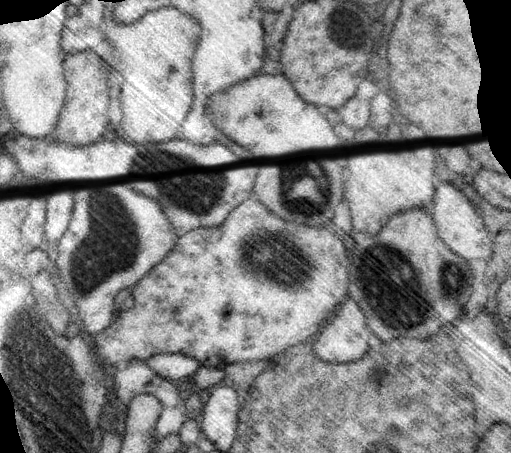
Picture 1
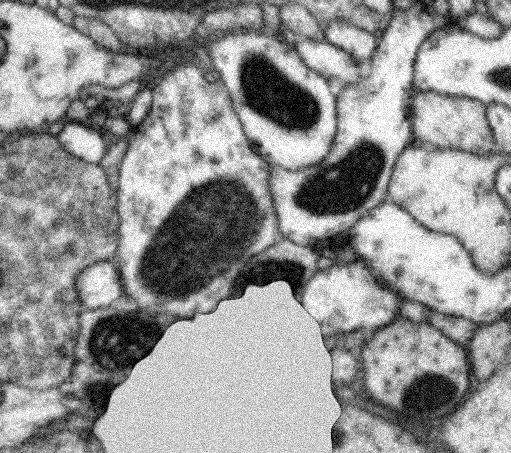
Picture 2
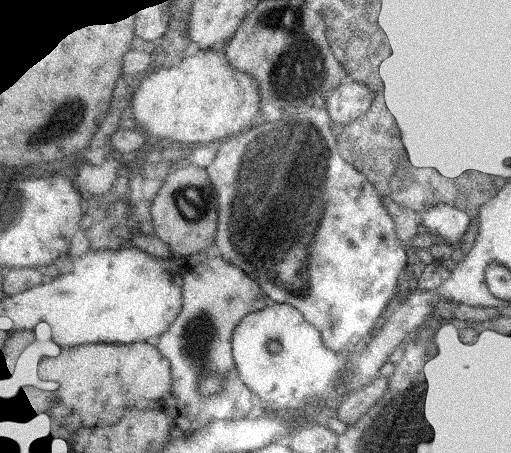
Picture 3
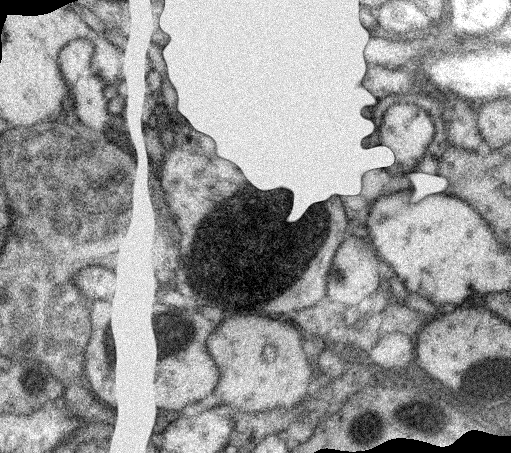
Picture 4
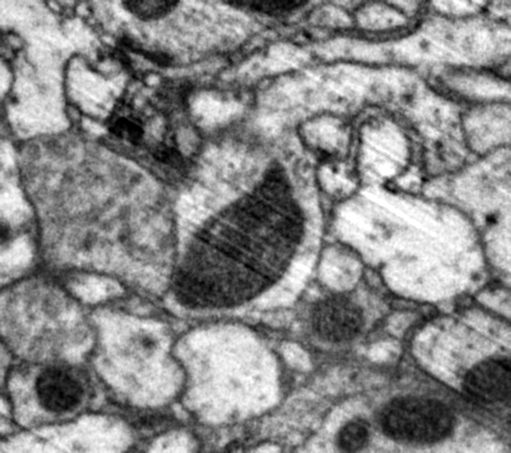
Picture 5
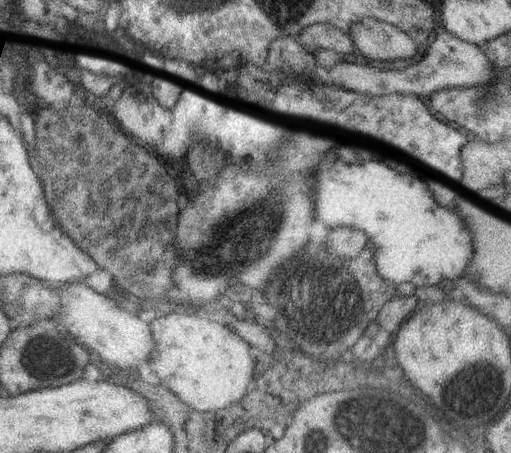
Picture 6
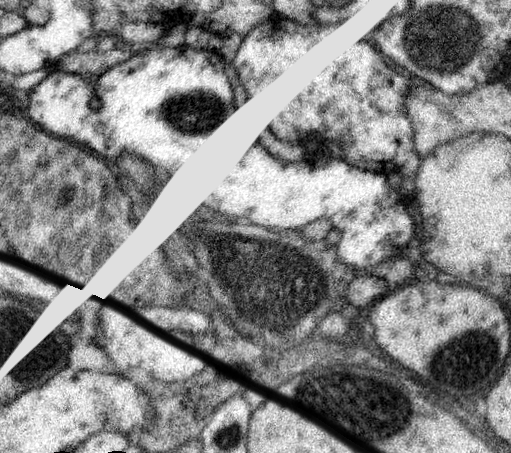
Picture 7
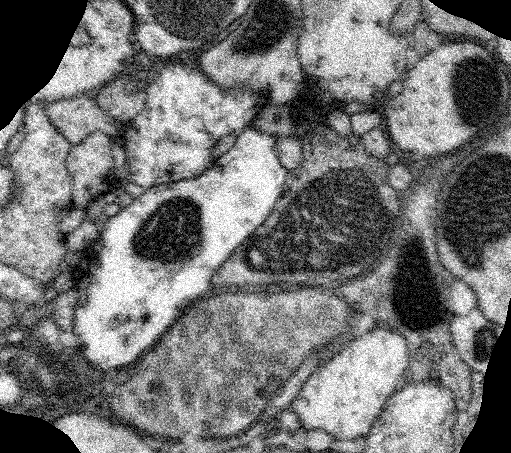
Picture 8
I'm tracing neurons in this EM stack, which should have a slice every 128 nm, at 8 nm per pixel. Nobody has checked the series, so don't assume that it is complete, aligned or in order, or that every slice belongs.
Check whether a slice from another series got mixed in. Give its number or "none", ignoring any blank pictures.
none

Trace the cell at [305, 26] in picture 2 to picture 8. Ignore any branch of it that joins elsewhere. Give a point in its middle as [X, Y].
[74, 120]

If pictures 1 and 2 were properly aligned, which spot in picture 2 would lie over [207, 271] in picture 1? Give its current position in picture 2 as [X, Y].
[222, 168]

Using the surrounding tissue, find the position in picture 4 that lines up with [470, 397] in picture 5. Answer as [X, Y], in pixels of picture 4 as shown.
[470, 396]

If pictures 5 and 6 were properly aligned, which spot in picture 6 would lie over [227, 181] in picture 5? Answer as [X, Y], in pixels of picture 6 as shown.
[230, 166]

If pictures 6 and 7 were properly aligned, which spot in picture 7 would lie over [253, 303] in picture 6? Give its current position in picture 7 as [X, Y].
[214, 292]

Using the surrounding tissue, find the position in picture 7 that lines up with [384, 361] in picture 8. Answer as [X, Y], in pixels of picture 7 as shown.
[173, 354]

